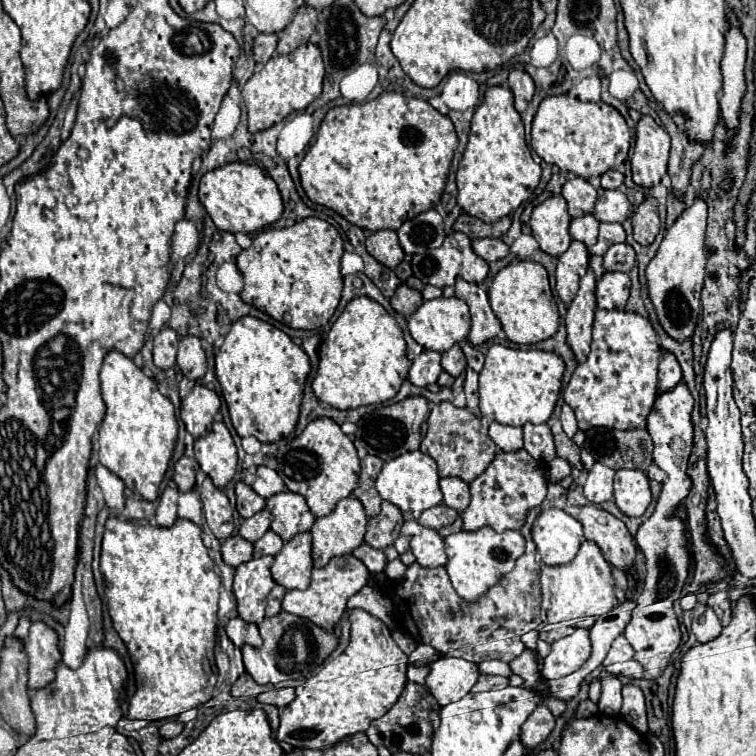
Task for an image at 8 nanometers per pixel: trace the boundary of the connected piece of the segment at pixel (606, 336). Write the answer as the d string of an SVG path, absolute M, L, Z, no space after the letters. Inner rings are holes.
M595 311L593 341L587 359L573 371L563 397L577 415L583 431L591 427L611 429L645 429L645 415L649 403L657 395L657 365L659 365L659 339L651 323L627 311Z

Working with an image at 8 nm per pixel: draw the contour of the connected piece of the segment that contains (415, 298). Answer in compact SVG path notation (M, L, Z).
M401 283L397 289L395 289L395 295L391 297L391 307L397 311L397 313L403 313L405 317L413 315L413 311L417 311L417 307L421 307L423 303L423 297L419 291L407 287L405 283Z

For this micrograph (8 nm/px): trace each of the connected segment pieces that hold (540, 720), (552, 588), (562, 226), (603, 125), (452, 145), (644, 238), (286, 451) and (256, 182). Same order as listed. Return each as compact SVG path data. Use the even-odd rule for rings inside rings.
M541 705L523 723L519 741L523 743L523 747L535 749L537 745L541 745L549 737L553 727L555 727L555 717L551 715L551 711L545 705Z
M583 541L575 559L567 565L555 565L541 569L541 611L547 623L561 623L567 619L577 619L583 615L605 615L619 605L615 593L615 581L611 575L611 565L603 559L601 549L593 541Z
M561 195L549 197L547 201L539 203L529 219L531 235L537 239L539 247L553 257L559 257L563 251L567 251L571 243L569 223L571 215L567 213L567 203Z
M571 95L543 99L531 127L531 149L549 165L557 165L583 179L599 177L605 171L617 169L627 159L629 143L631 133L615 107L603 101L583 103Z
M385 91L373 101L333 107L325 115L315 143L299 165L301 185L311 201L337 211L361 229L399 229L399 223L415 219L439 201L457 143L457 133L447 115L441 115L423 99Z
M645 197L645 201L633 213L633 237L641 245L651 245L660 230L658 202L655 197Z
M329 417L311 421L299 437L279 447L277 463L277 473L285 481L287 489L303 495L315 517L329 515L341 499L353 493L359 481L359 457L355 445Z
M227 163L213 171L207 171L199 183L199 199L211 215L213 223L221 231L229 233L255 233L275 223L283 213L283 201L273 179L257 165Z

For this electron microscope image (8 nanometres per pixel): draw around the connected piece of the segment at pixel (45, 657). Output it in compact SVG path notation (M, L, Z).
M35 621L31 623L25 647L29 655L29 689L45 687L53 679L53 663L61 661L57 633L43 621Z

